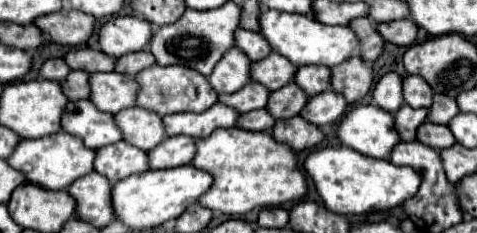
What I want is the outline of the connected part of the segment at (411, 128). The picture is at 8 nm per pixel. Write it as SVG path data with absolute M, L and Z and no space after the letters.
M401 106L399 112L393 114L395 118L395 130L399 130L401 134L401 140L403 142L411 142L415 140L415 134L417 134L417 126L425 122L427 118L427 108L411 108L411 106Z

